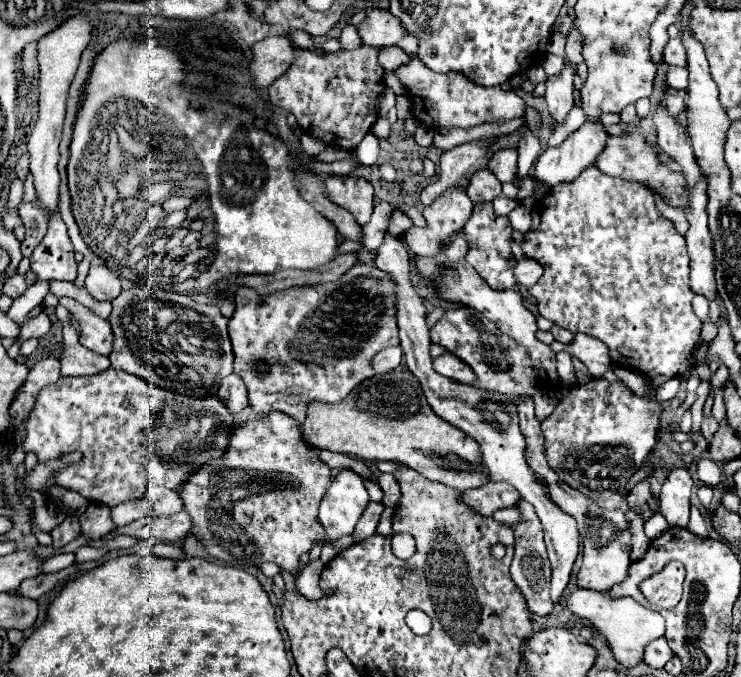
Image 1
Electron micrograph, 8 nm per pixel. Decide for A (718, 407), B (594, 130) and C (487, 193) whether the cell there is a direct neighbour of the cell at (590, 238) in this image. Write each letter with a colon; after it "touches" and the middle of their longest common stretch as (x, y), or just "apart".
A: apart
B: touches (574, 179)
C: apart

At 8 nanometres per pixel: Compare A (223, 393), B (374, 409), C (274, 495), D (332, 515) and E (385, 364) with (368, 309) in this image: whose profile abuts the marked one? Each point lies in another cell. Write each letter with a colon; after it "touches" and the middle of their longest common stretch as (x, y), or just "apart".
A: touches (244, 384)
B: touches (333, 402)
C: touches (283, 413)
D: apart
E: touches (376, 353)

